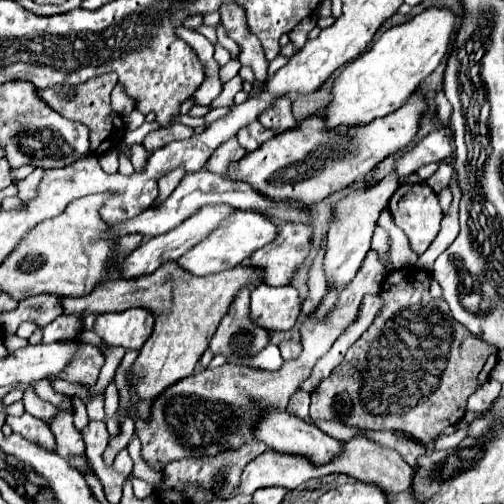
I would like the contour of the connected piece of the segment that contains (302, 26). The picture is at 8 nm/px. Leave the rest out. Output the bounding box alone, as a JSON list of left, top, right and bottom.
[288,17,317,51]

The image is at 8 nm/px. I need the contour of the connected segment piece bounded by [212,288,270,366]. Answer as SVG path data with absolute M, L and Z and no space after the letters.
M244 288L212 336L212 354L224 354L228 364L250 366L252 354L258 354L268 344L270 330L250 318L250 290Z

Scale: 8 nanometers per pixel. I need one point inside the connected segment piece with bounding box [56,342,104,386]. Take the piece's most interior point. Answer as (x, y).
(88, 363)

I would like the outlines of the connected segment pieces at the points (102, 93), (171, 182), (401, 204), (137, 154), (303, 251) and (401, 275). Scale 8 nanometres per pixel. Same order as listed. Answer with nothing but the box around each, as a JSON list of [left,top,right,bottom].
[[38,74,120,156],[156,168,184,204],[390,184,442,254],[130,144,148,170],[246,224,312,286],[310,266,498,444]]

